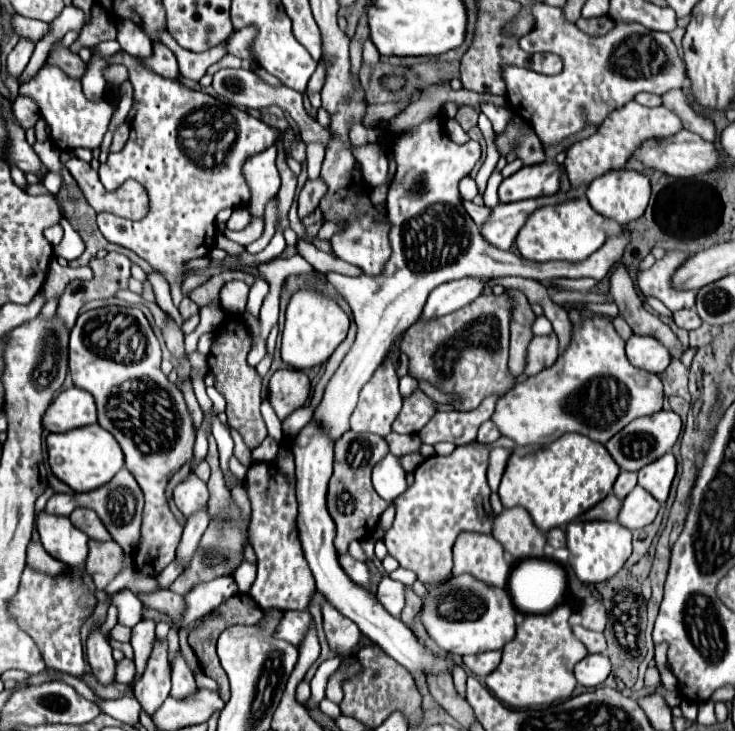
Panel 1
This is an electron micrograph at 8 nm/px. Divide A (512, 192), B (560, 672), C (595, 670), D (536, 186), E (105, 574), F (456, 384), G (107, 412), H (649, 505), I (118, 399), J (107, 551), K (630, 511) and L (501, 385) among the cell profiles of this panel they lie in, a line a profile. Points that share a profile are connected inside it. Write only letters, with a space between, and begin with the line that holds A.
A D
B
C
E J
F L
G I
H K

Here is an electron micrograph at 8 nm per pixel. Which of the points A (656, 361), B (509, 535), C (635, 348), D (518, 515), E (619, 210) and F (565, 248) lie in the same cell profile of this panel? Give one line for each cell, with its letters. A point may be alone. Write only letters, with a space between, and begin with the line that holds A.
A C
B D
E
F

